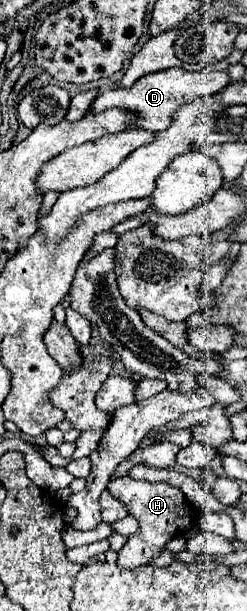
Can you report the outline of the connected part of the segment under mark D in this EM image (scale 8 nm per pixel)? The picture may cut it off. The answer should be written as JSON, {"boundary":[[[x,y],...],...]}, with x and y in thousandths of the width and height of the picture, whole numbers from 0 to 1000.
{"boundary":[[[680,111],[680,115],[648,115],[632,121],[599,121],[567,131],[551,131],[534,144],[453,144],[445,151],[405,154],[381,164],[372,180],[397,183],[397,180],[437,180],[437,177],[526,177],[559,187],[551,209],[575,209],[599,216],[640,216],[640,213],[672,213],[672,206],[688,206],[704,177],[721,177],[721,170],[745,170],[753,164],[785,164],[802,157],[842,157],[842,154],[891,151],[923,137],[931,137],[923,118],[874,118],[858,111],[810,111],[785,118],[745,115],[745,111]]]}

